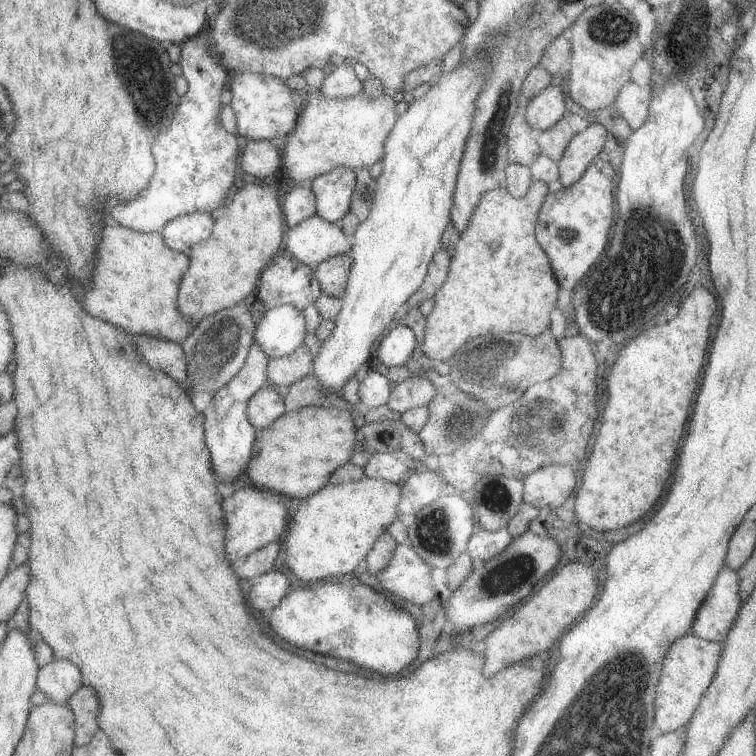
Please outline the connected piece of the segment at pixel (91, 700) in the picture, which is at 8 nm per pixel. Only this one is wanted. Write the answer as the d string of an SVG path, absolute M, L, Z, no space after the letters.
M79 686L65 704L73 712L73 720L75 720L73 746L83 746L91 740L91 734L97 730L97 726L95 726L95 712L97 712L95 694L89 686Z

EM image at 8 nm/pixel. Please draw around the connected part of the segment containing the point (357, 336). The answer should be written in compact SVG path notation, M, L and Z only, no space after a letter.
M473 60L467 64L459 64L447 76L441 76L437 84L433 84L419 100L411 102L407 110L397 118L391 128L381 156L381 174L375 178L373 206L369 216L357 224L351 238L351 248L347 252L351 266L345 280L345 288L341 294L341 308L335 314L333 330L325 340L321 340L315 356L311 358L309 374L317 382L323 396L339 396L343 386L355 376L355 372L367 362L371 362L373 346L383 336L385 328L391 326L393 316L399 306L403 306L415 290L425 282L429 262L439 250L439 240L447 224L451 222L451 194L457 180L457 170L463 158L465 140L471 132L475 100L485 82L485 74L489 70L487 60Z

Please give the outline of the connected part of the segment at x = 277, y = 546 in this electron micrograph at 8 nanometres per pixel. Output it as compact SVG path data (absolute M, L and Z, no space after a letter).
M281 538L277 542L271 542L255 552L251 552L249 556L243 558L243 562L239 564L239 568L233 568L237 578L259 578L265 572L273 570L273 560L281 554Z

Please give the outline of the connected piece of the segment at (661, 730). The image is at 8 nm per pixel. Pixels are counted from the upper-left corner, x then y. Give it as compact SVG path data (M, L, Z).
M683 636L679 640L675 640L663 660L661 660L661 672L659 672L659 680L657 680L657 692L655 692L655 716L653 716L653 728L655 734L669 734L675 732L679 728L683 728L689 718L693 716L695 708L699 706L699 700L703 696L703 692L709 688L713 674L717 670L719 658L723 652L723 642L707 642L701 640L697 636Z

